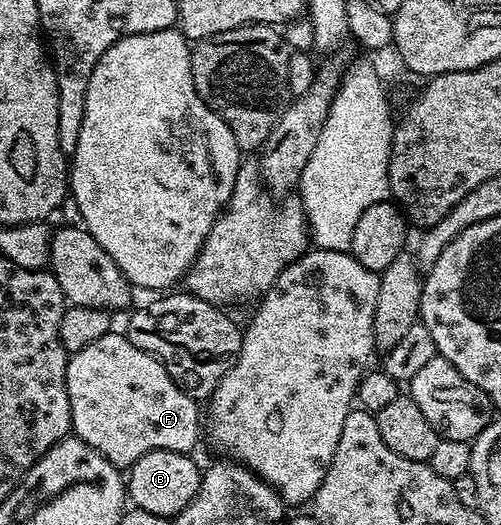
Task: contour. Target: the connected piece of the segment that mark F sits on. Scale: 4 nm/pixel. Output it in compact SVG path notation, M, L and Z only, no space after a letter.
M121 331L104 333L96 342L77 349L66 362L66 385L72 418L73 435L83 440L92 450L98 451L119 470L144 458L152 450L172 450L193 453L198 444L199 401L189 396L168 374L168 370L154 356L132 346Z

